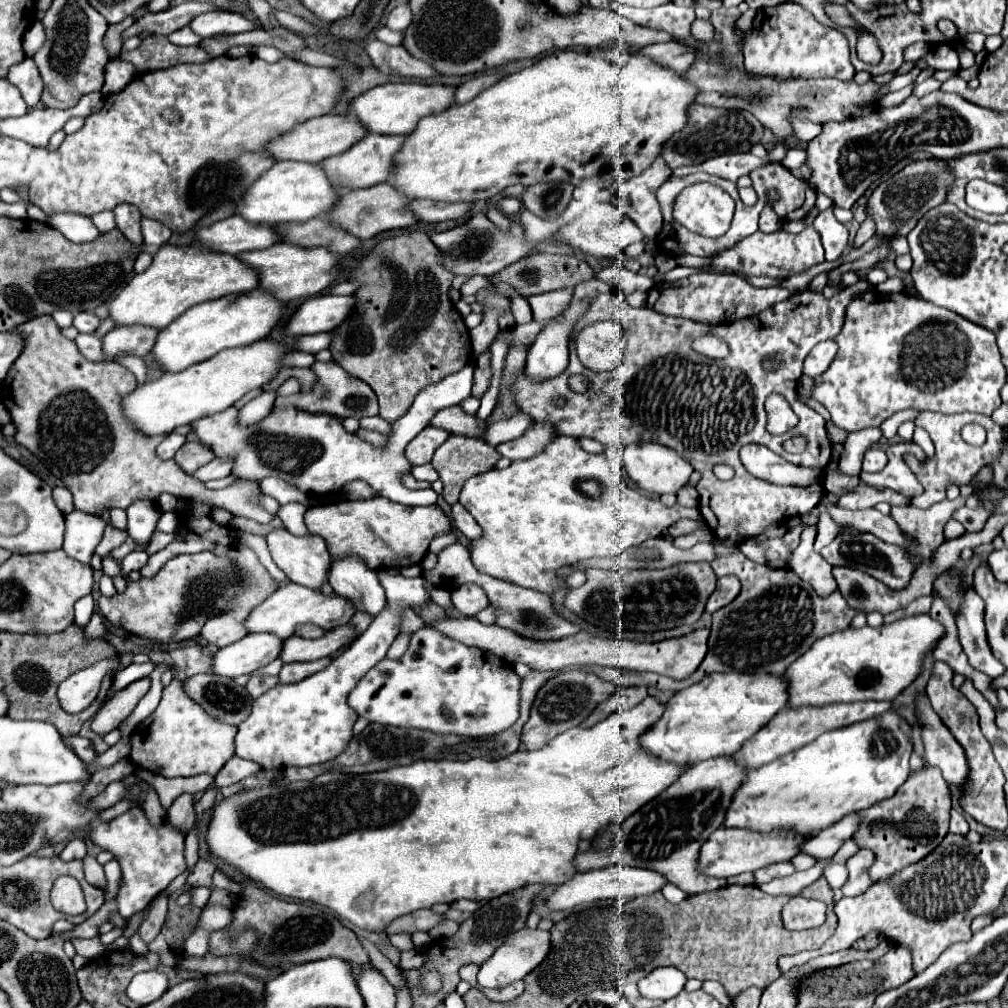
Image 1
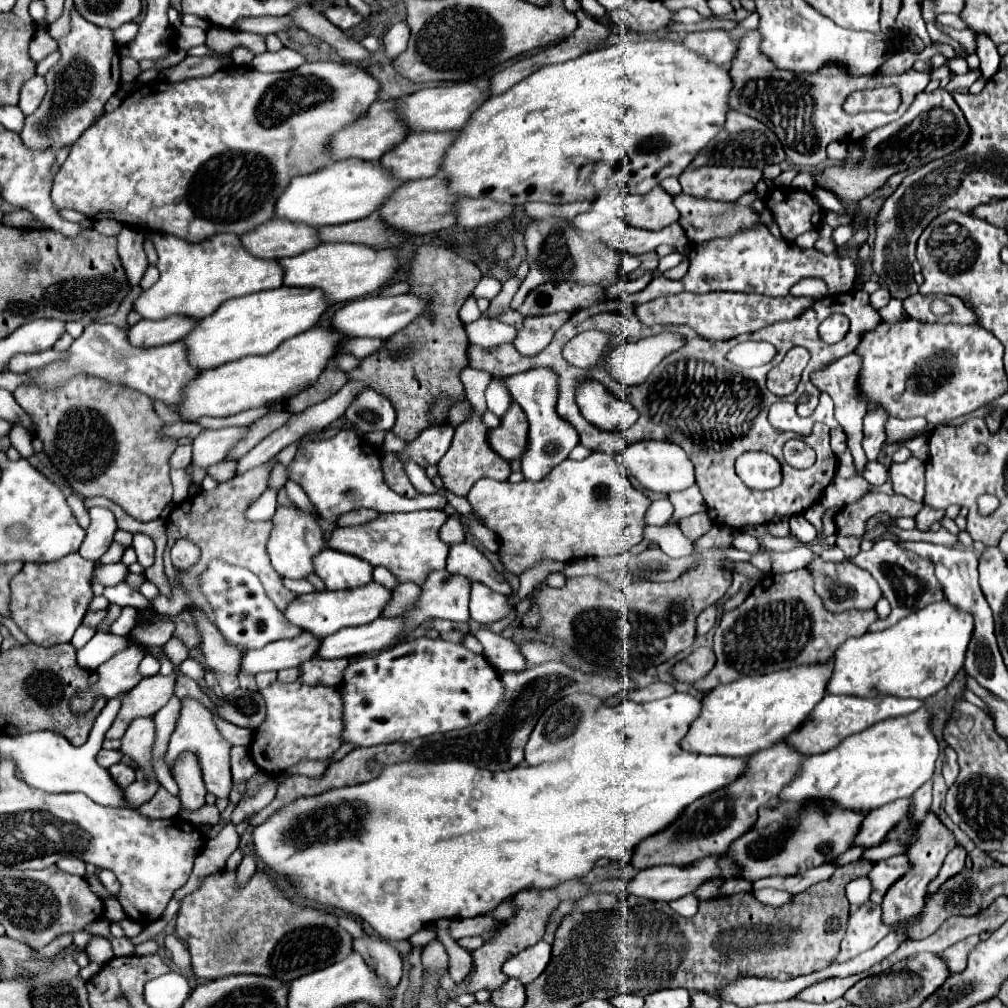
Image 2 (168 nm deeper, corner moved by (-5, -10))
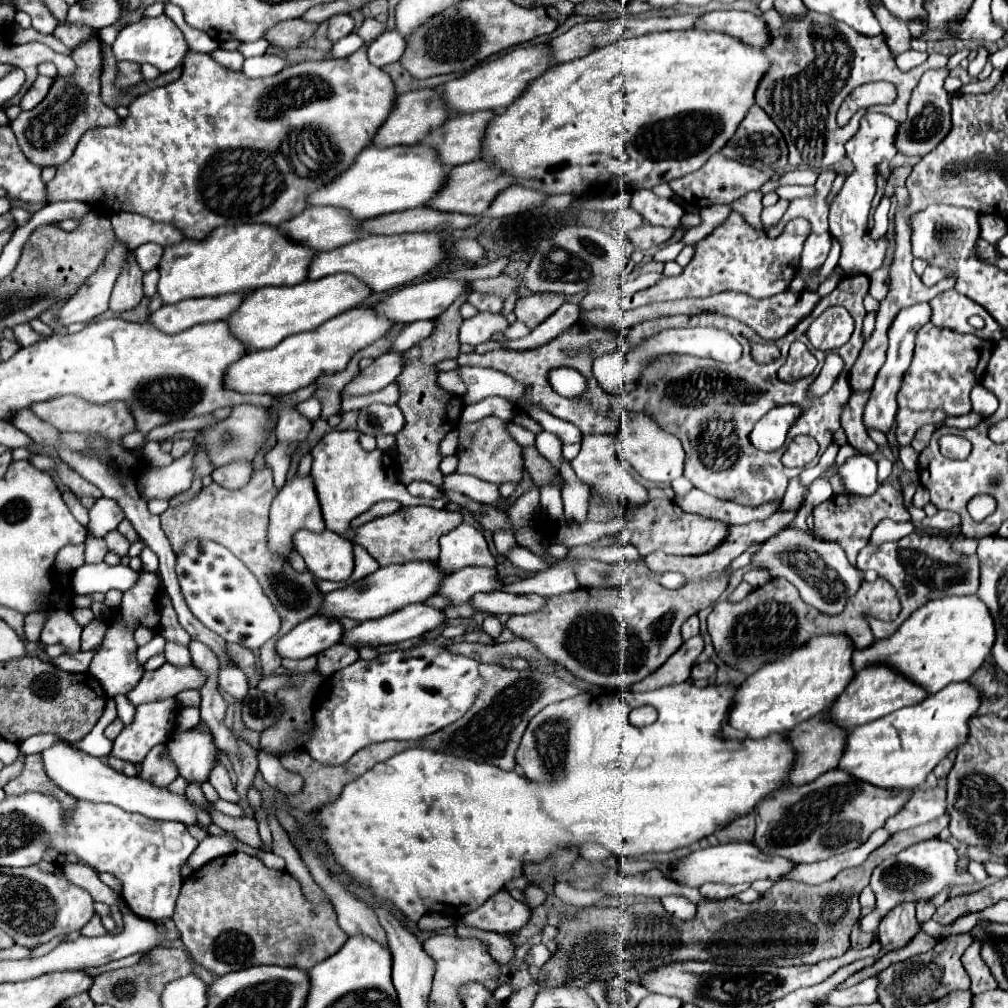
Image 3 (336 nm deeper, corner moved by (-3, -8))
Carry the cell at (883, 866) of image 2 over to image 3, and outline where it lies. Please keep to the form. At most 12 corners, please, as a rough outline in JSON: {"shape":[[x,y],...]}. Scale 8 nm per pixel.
{"shape":[[924,840],[876,866],[876,906],[862,918],[874,932],[904,900],[972,884],[956,870],[950,842]]}

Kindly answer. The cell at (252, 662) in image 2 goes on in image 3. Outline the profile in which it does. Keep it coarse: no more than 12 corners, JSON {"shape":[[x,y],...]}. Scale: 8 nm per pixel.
{"shape":[[312,616],[276,642],[280,658],[308,658],[342,638],[342,624]]}

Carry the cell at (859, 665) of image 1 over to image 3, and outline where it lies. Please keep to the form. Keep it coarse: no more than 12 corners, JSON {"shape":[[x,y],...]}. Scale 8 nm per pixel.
{"shape":[[978,596],[912,612],[890,638],[856,648],[852,668],[888,664],[932,694],[990,656]]}

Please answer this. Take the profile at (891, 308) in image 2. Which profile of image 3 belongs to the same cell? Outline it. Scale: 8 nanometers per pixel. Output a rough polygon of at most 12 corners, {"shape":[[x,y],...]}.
{"shape":[[930,306],[892,320],[890,346],[864,408],[866,430],[892,432],[896,394],[912,360],[914,334]]}

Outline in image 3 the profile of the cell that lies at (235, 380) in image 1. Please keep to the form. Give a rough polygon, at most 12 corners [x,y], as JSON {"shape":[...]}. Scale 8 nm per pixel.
{"shape":[[370,306],[228,366],[224,388],[282,396],[392,328]]}

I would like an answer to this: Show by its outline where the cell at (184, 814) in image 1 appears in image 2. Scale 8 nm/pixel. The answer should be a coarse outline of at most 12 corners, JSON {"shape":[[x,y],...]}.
{"shape":[[182,752],[172,776],[186,810],[204,806],[206,786],[194,752]]}

